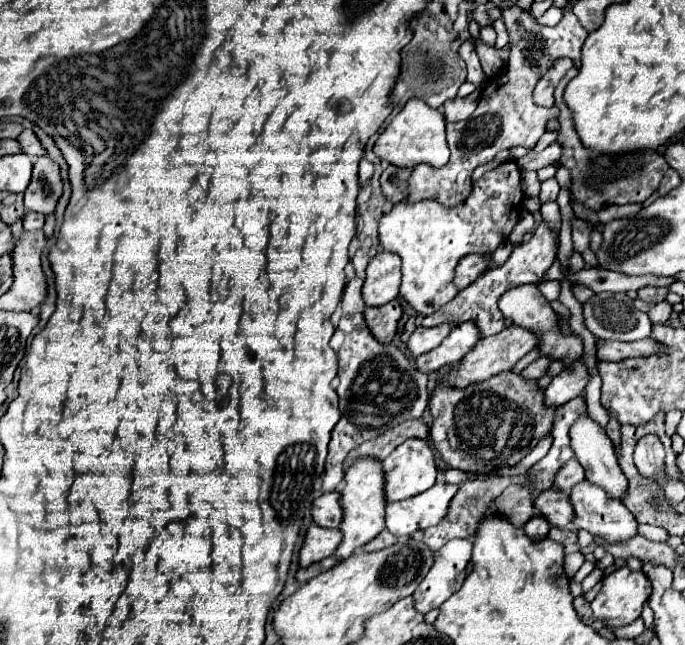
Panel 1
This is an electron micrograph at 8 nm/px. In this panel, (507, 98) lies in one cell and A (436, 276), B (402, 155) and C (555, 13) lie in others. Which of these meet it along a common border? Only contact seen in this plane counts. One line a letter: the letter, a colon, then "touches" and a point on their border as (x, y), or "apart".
A: touches (441, 202)
B: touches (447, 147)
C: touches (551, 25)

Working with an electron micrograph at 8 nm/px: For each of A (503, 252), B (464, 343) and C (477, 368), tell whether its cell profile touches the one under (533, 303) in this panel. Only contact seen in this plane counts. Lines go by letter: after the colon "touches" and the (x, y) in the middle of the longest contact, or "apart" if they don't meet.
A: apart
B: apart
C: touches (529, 331)

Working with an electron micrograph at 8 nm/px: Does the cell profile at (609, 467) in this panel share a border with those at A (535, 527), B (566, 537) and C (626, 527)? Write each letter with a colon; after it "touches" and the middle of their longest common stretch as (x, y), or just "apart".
A: apart
B: apart
C: touches (603, 490)

